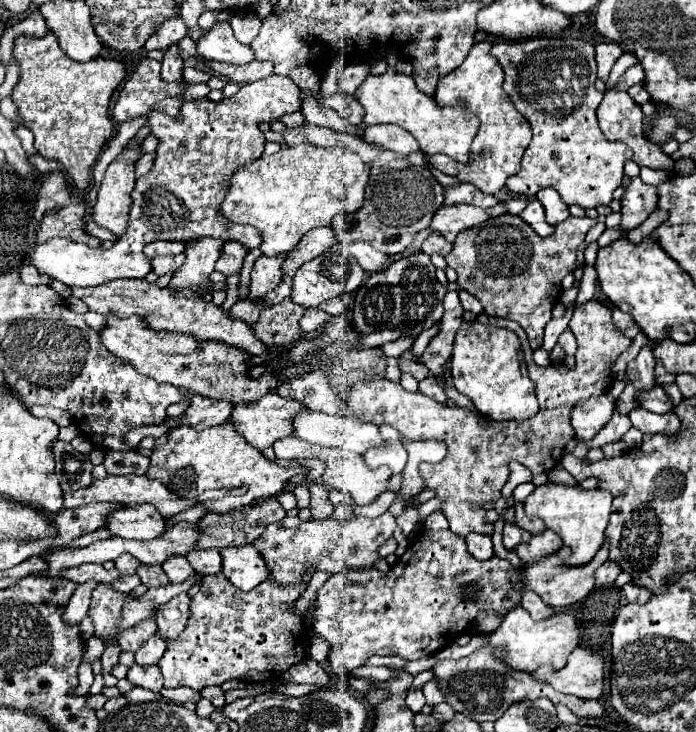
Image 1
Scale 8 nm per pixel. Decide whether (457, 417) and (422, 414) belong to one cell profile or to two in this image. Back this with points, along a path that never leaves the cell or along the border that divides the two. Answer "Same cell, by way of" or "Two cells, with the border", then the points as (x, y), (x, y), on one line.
Same cell, by way of (440, 423)

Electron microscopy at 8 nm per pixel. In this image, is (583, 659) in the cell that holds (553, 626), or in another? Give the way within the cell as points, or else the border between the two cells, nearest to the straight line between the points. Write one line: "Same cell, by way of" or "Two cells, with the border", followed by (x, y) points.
Two cells, with the border (530, 673), (540, 669), (542, 665), (550, 665), (551, 668), (557, 670), (564, 668), (568, 664), (569, 656), (573, 653), (573, 650), (580, 645)

